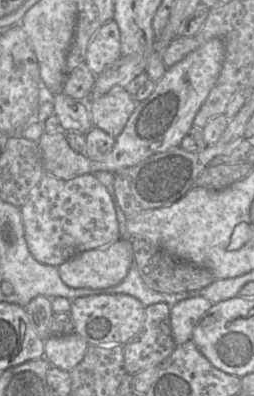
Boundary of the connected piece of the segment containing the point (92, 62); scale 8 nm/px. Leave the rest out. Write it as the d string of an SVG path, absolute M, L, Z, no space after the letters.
M110 20L97 30L88 44L85 64L94 75L98 75L120 57L119 27L114 20Z

